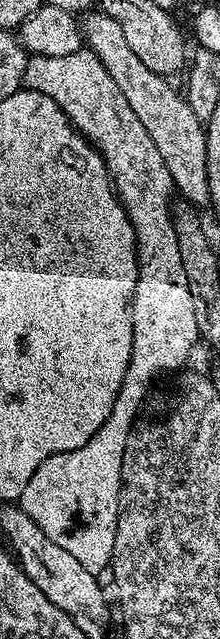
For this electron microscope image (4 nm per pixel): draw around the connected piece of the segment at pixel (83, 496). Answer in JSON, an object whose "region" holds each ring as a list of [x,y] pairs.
{"region":[[[89,48],[72,52],[72,56],[33,56],[26,64],[25,89],[35,90],[52,100],[68,116],[68,120],[75,126],[91,146],[98,149],[99,156],[104,160],[106,170],[110,174],[110,181],[114,183],[114,192],[122,201],[122,206],[128,212],[128,220],[132,220],[132,228],[136,232],[138,245],[138,279],[134,289],[134,301],[130,304],[132,316],[132,356],[128,364],[128,372],[124,372],[124,384],[116,396],[116,404],[112,404],[112,412],[108,412],[108,420],[100,424],[100,432],[88,440],[80,448],[72,452],[60,452],[56,456],[48,456],[36,472],[32,472],[32,480],[24,484],[24,492],[20,505],[25,514],[34,521],[52,540],[52,544],[60,544],[60,548],[76,556],[86,570],[104,571],[110,565],[112,548],[116,544],[116,524],[118,523],[118,497],[122,483],[122,461],[124,448],[130,439],[130,432],[136,425],[134,417],[146,398],[146,389],[150,381],[157,374],[165,370],[181,371],[190,358],[190,349],[196,343],[196,320],[192,312],[192,296],[188,292],[188,276],[184,276],[184,264],[180,260],[180,244],[176,244],[176,228],[172,224],[170,208],[172,205],[172,191],[174,182],[170,179],[168,168],[164,168],[164,160],[160,160],[160,151],[156,144],[152,144],[152,136],[148,136],[144,124],[132,112],[128,100],[120,93],[120,88],[108,76],[104,64]]]}

